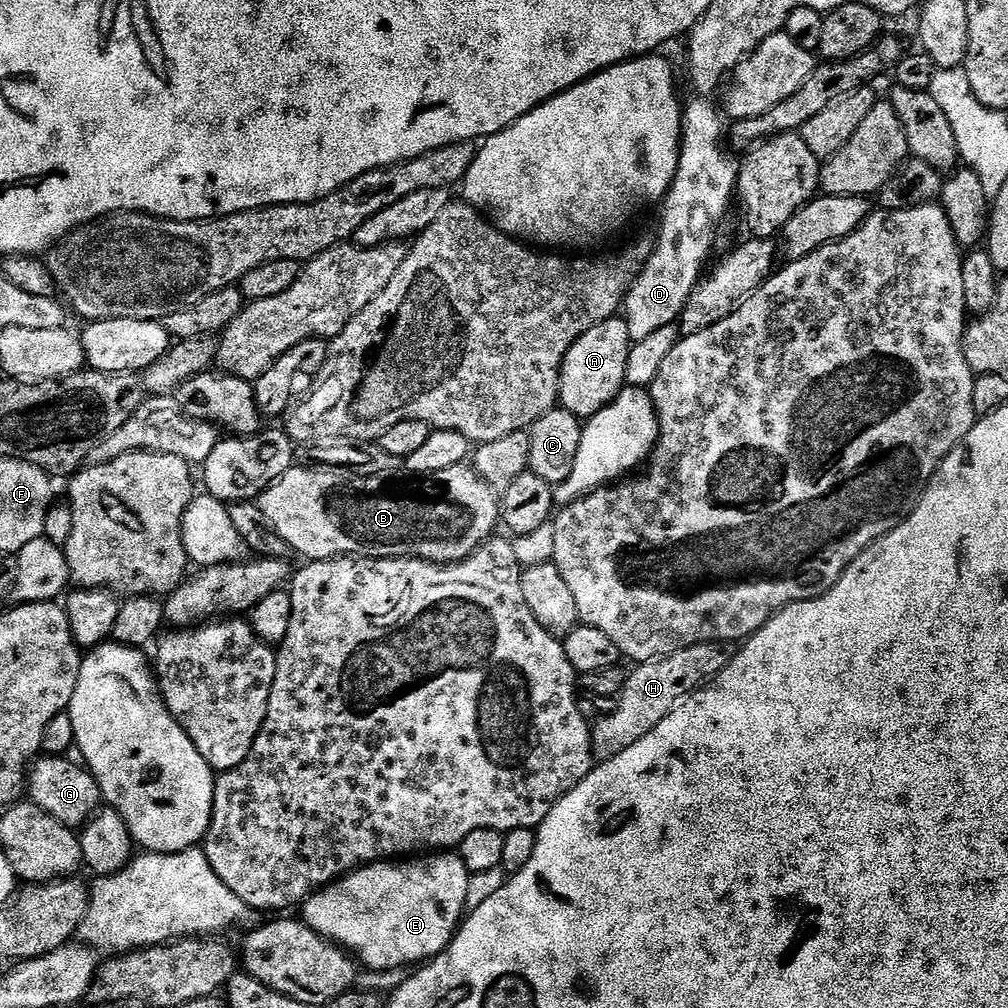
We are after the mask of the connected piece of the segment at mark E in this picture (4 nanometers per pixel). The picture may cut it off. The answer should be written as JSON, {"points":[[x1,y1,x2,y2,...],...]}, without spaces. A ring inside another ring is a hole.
{"points":[[452,850,424,854,419,858,404,858,399,862,366,864,313,892,302,905,302,919,319,936,339,944,365,969,388,971,416,966,444,951,456,935,456,929,466,915,469,875,462,858]]}

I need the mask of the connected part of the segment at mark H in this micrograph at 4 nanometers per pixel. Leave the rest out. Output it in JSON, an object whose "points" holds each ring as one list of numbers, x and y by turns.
{"points":[[699,644,678,650,661,660,645,660,635,665,636,669,628,672,628,680,624,683,616,709,609,716,591,725,592,754,597,761,603,762,622,754,622,750,634,746,638,738,646,738,658,722,666,714,674,710,674,706,682,698,696,691,705,682,714,679,728,665,730,652,727,647,718,644]]}

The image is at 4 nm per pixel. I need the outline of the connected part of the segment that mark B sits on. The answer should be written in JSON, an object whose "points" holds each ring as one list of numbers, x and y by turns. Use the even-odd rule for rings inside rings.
{"points":[[467,463,450,466,450,470,438,470,429,476,412,474,407,477,409,480,404,480,401,484,400,476,396,472,369,471,367,474,357,474,355,471,343,468,303,467,293,466,286,474,282,474,282,478,275,480,258,498,258,507,264,516,264,523,289,544,297,557,299,555,305,556,303,559,308,562,313,560,334,560,338,556,351,556,353,558,375,558,378,560,407,558,409,560,429,560,431,564,459,564,460,561,483,548,485,542,493,539,495,532,492,531,495,530,496,524,498,528,502,520,497,489,491,488,476,473,475,467,469,466]]}

